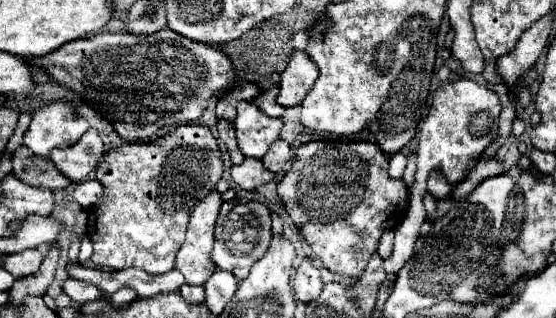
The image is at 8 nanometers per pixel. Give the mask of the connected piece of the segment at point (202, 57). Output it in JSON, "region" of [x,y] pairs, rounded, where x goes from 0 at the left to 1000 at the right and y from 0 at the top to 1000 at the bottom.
{"region":[[[306,91],[273,104],[273,110],[237,110],[237,104],[176,104],[158,123],[126,129],[101,160],[76,179],[50,179],[47,198],[54,211],[68,211],[83,223],[97,255],[115,267],[119,280],[144,299],[151,324],[158,324],[169,349],[176,349],[194,387],[205,393],[209,418],[227,450],[245,450],[266,437],[295,393],[331,393],[353,381],[367,343],[374,336],[374,311],[396,286],[406,292],[417,267],[417,211],[403,192],[403,167],[396,167],[381,142],[342,129]]]}

